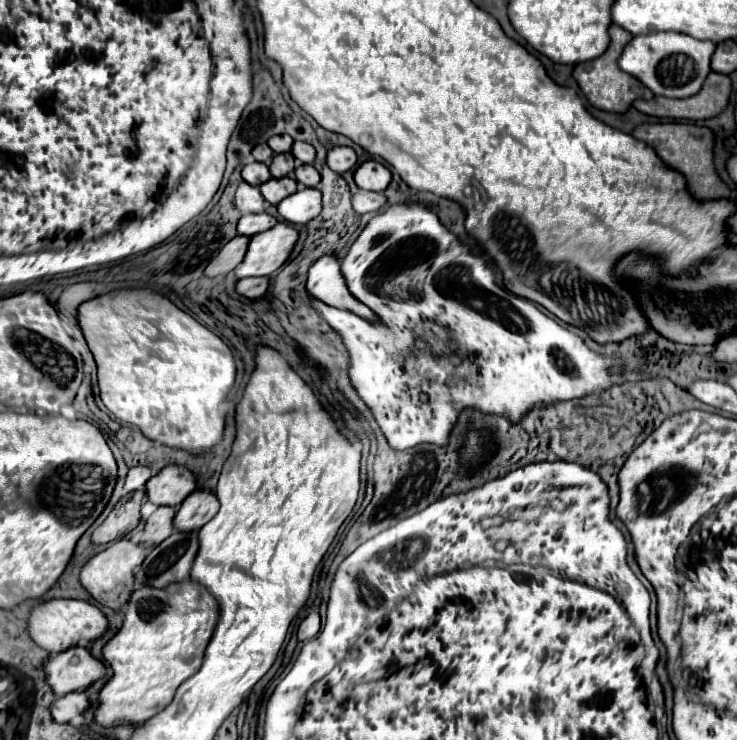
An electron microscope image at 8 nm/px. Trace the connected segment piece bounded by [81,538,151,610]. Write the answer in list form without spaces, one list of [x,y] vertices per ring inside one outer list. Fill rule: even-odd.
[[[121,538],[121,540],[113,542],[107,550],[93,556],[91,562],[87,562],[87,566],[81,570],[81,584],[95,600],[99,600],[101,604],[105,604],[109,608],[119,610],[119,608],[123,608],[123,604],[129,600],[129,596],[133,592],[133,582],[135,582],[133,568],[141,566],[141,562],[149,554],[149,550],[151,550],[151,546],[141,546],[141,544],[133,542],[131,538]]]

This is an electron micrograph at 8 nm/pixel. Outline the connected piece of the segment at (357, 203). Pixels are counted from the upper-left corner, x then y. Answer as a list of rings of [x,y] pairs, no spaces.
[[[359,192],[357,196],[353,196],[353,208],[359,214],[365,212],[377,212],[387,204],[387,198],[383,192]]]

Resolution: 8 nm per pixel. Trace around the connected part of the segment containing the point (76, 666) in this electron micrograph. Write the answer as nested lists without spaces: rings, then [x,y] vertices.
[[[77,646],[63,654],[51,654],[45,660],[47,682],[57,696],[69,692],[87,690],[91,684],[107,676],[107,666],[89,654],[89,650]]]

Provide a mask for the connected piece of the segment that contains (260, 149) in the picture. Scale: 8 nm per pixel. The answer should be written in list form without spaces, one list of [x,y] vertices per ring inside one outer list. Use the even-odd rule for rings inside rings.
[[[257,144],[253,148],[253,156],[255,156],[255,160],[259,160],[263,164],[269,164],[271,158],[273,158],[273,150],[267,144]]]

